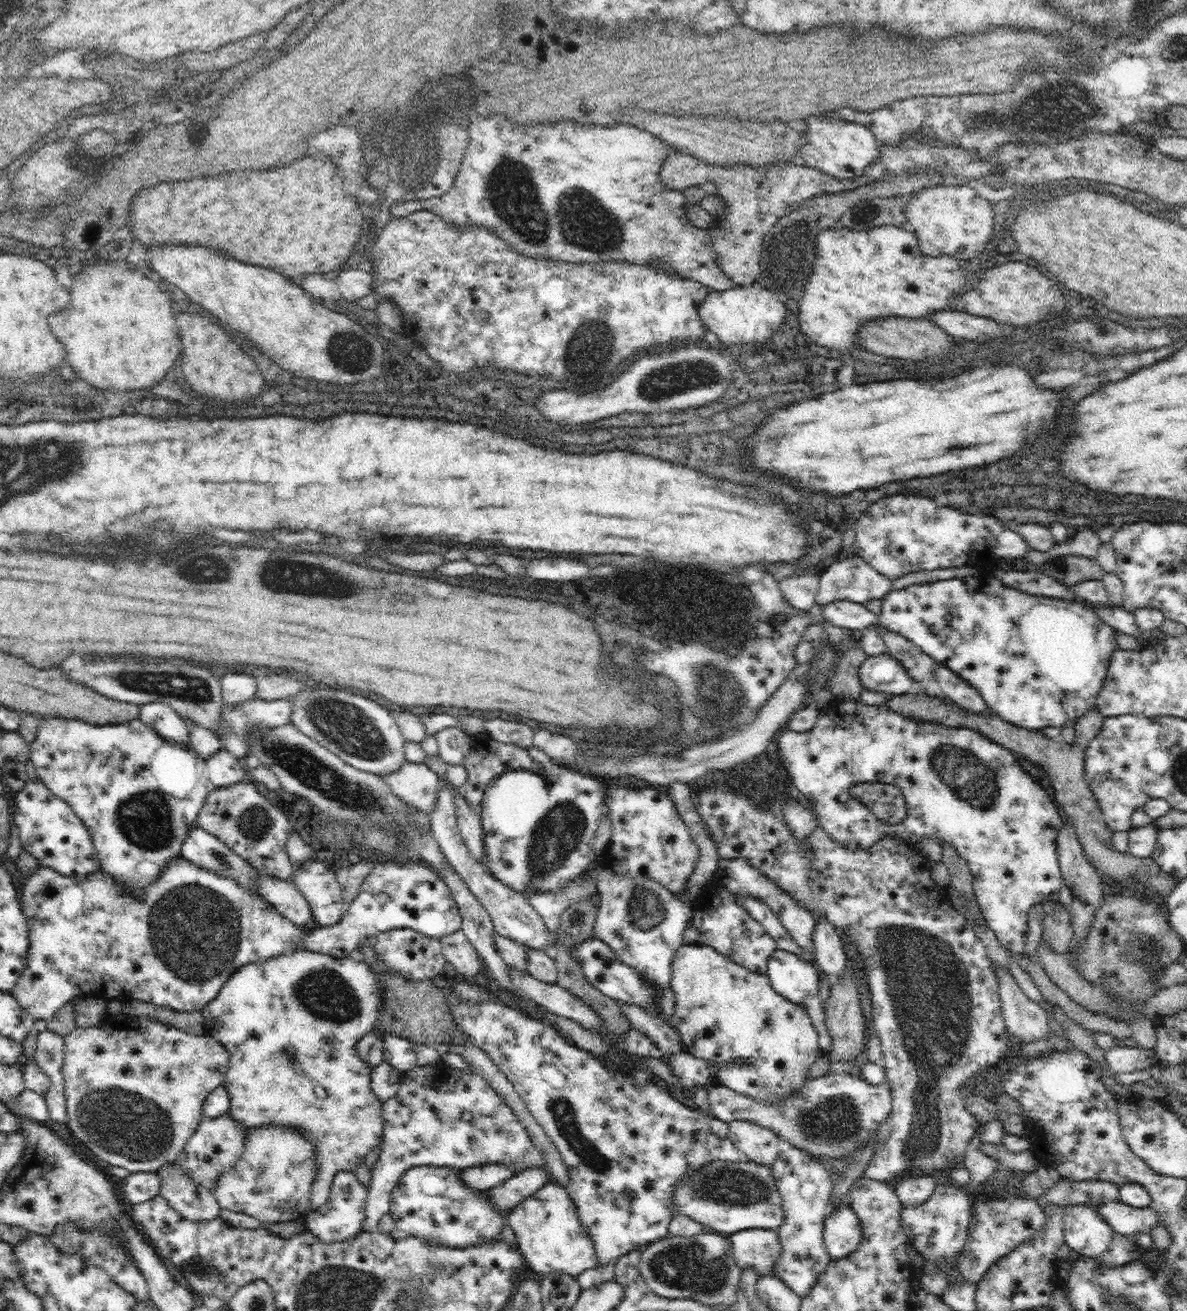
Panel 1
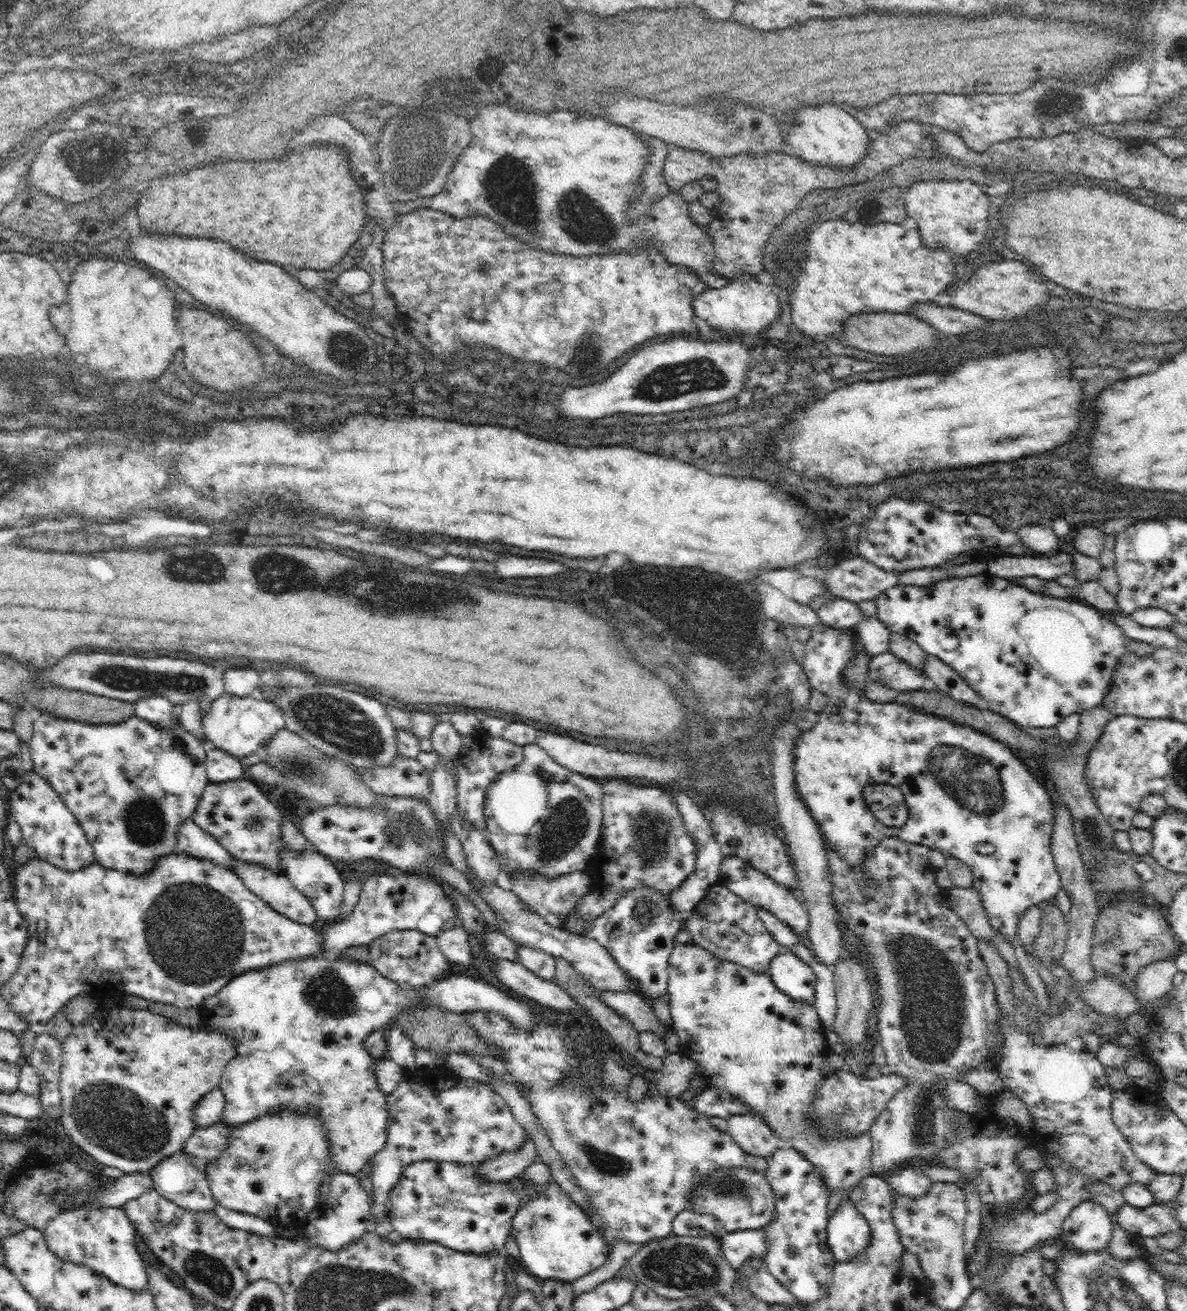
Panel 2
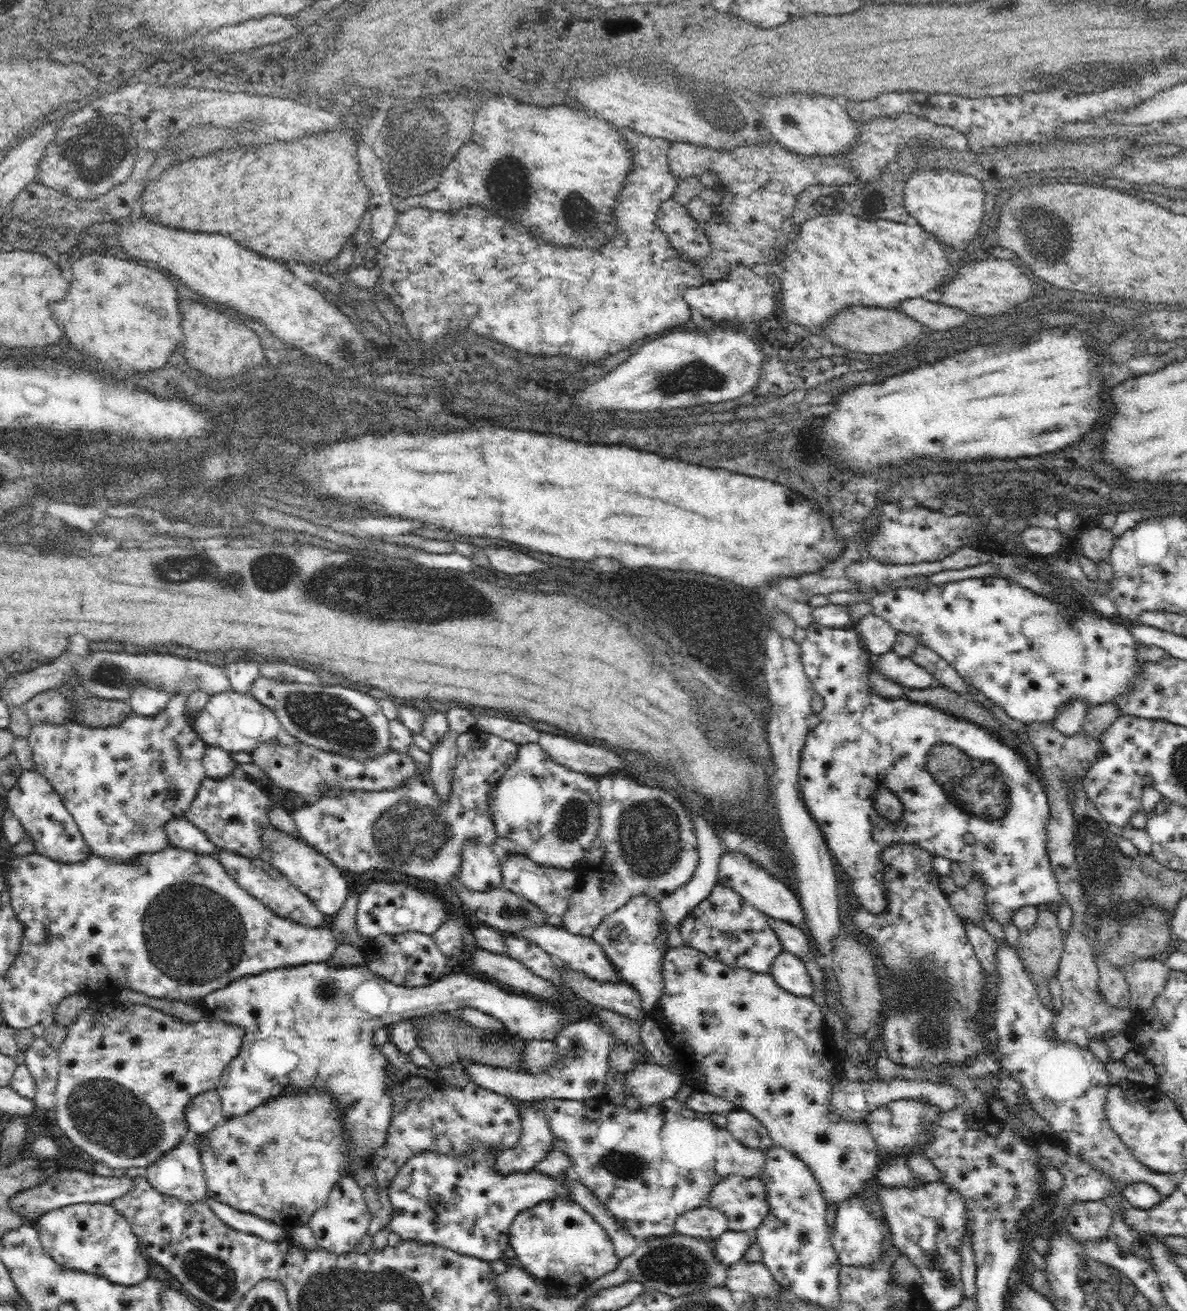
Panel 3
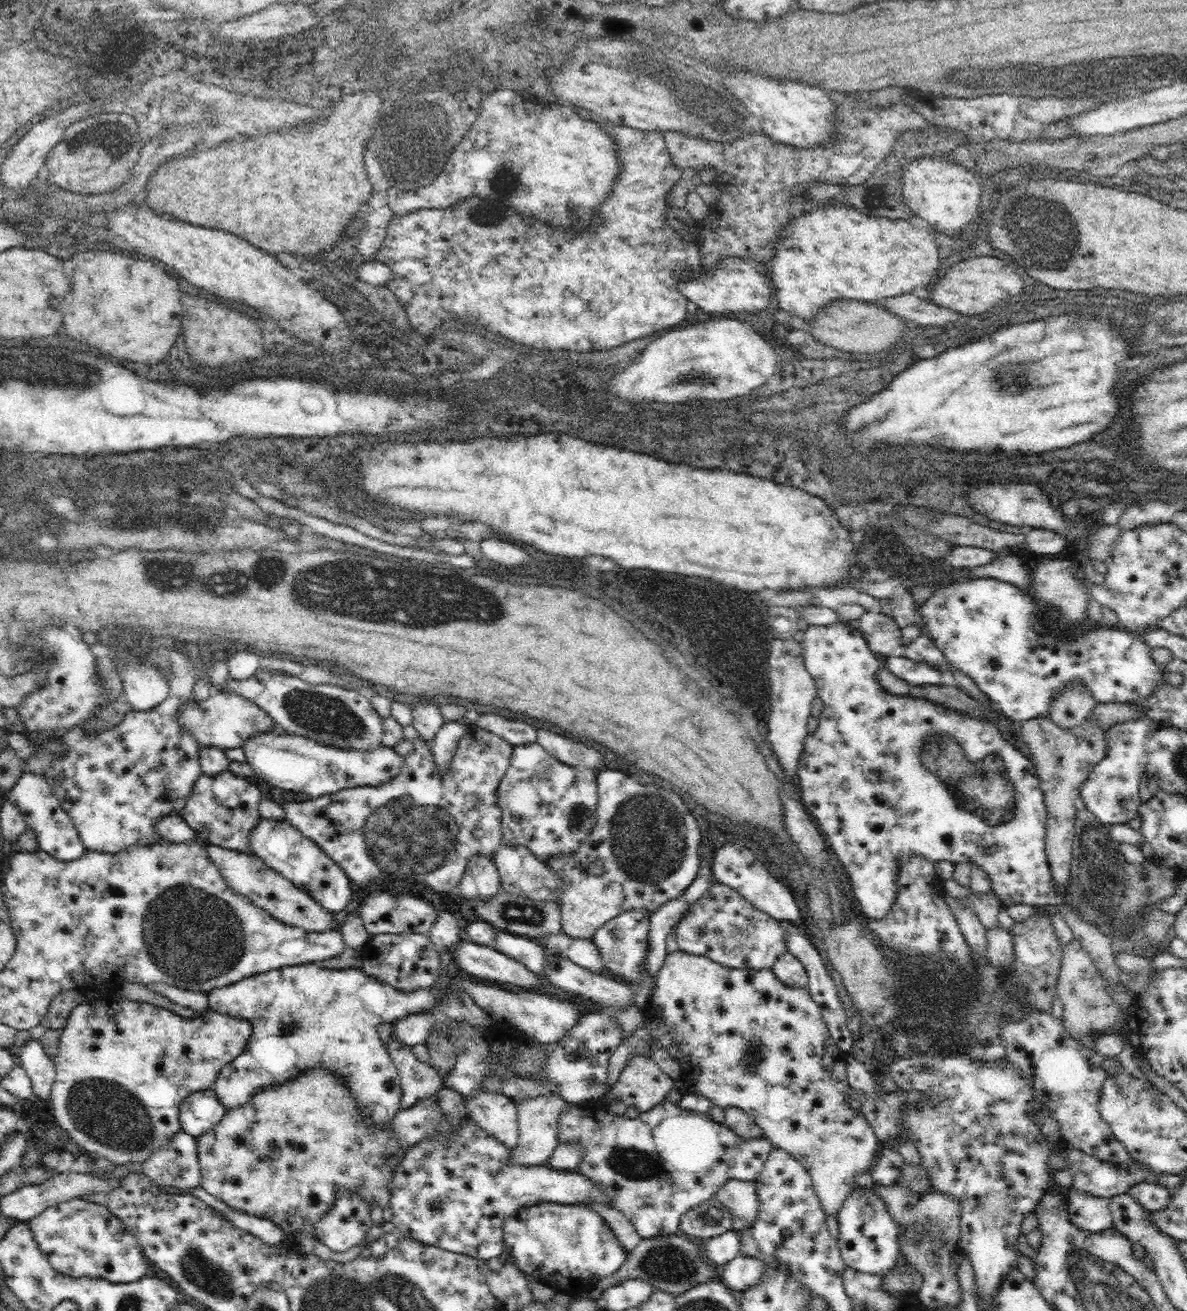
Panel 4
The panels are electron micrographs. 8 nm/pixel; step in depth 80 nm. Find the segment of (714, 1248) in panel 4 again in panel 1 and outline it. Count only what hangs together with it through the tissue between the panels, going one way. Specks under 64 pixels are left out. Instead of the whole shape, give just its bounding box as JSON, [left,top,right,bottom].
[728,1229,781,1275]

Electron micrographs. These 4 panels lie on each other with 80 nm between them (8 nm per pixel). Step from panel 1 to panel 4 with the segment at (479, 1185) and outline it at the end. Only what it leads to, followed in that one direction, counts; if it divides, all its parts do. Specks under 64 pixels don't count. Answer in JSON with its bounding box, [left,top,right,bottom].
[508,1095,568,1166]

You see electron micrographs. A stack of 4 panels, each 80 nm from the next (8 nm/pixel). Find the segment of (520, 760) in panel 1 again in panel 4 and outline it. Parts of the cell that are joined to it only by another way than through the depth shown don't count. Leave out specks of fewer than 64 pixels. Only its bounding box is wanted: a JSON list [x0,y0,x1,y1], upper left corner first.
[280,726,515,893]

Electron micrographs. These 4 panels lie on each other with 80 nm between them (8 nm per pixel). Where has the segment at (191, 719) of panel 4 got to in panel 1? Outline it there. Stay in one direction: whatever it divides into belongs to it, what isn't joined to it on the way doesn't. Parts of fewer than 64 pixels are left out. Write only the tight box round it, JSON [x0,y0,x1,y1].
[216,696,294,758]

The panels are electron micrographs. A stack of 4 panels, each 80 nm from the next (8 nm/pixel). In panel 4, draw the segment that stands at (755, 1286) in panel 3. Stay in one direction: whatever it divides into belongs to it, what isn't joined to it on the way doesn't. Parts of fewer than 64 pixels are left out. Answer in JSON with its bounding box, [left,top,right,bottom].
[720,1255,766,1291]

